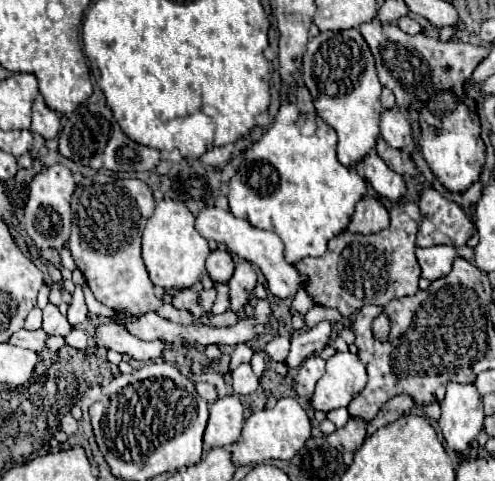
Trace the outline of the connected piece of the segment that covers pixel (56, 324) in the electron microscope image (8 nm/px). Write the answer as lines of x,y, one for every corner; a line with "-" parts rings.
51,303
43,309
43,331
47,335
61,335
65,337
71,331
71,325
67,323
67,317
59,313
59,309

